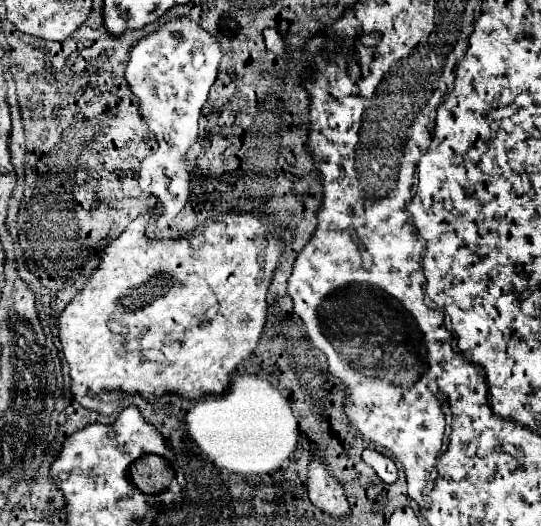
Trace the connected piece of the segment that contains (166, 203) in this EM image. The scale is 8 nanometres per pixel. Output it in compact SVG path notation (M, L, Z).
M172 17L168 23L164 23L160 29L144 37L132 51L130 51L130 63L126 67L126 79L130 83L132 93L140 101L140 115L144 123L148 125L150 131L156 133L156 139L160 143L160 149L152 159L142 161L140 169L140 189L152 193L154 197L160 199L162 213L156 219L156 235L160 235L166 227L168 221L174 219L184 205L188 203L190 197L190 183L192 183L192 173L186 169L186 153L190 147L198 141L198 117L208 101L208 91L216 81L218 75L218 65L222 59L222 49L220 49L220 39L212 33L205 31L198 23L192 21L190 17Z

